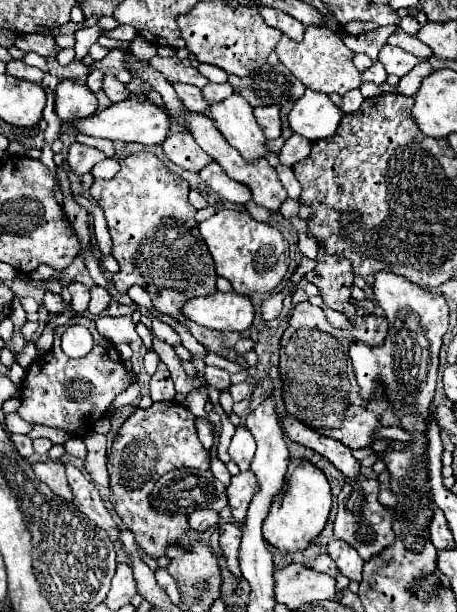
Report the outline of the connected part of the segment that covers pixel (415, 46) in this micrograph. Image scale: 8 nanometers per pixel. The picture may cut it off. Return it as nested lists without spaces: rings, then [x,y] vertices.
[[[402,30],[394,32],[394,34],[388,38],[388,44],[390,44],[390,46],[398,46],[398,48],[402,48],[402,50],[406,50],[406,52],[410,52],[410,54],[422,56],[422,58],[430,58],[430,56],[432,56],[432,48],[430,48],[430,46],[422,44],[416,36],[410,36],[410,34],[402,32]]]

